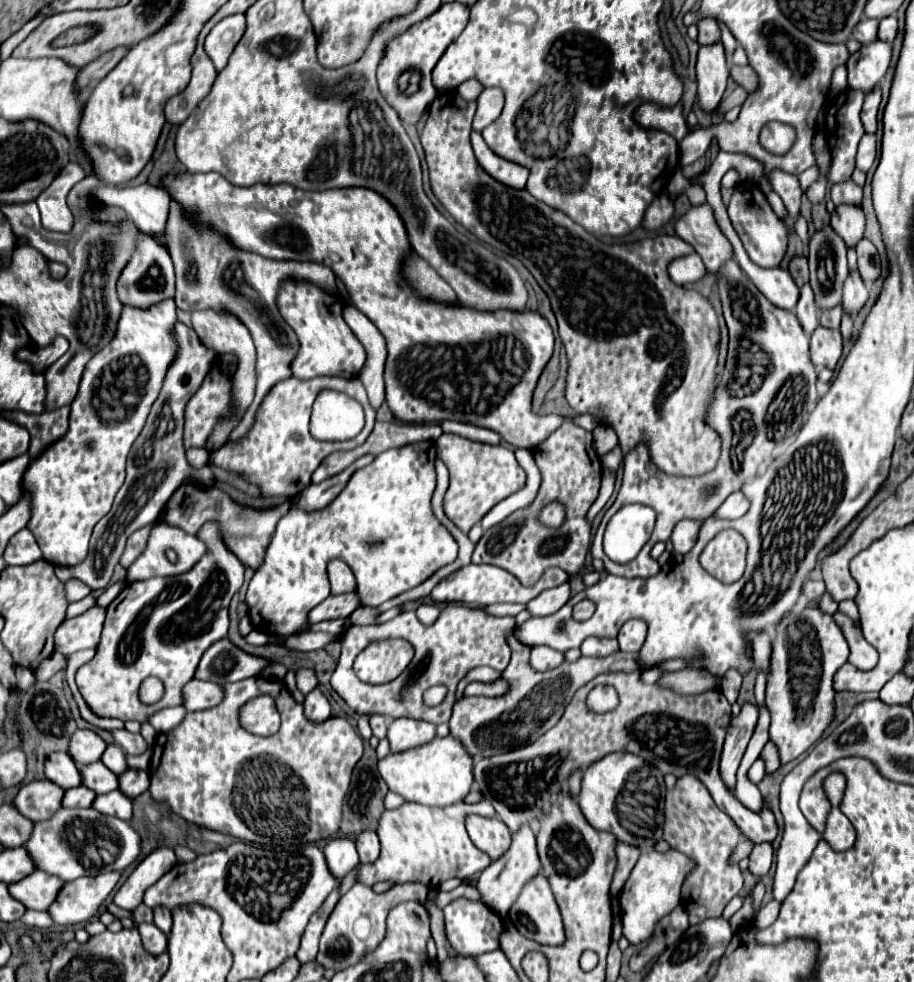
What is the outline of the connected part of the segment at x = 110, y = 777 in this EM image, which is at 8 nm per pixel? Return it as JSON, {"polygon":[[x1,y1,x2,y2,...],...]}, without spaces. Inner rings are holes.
{"polygon":[[93,762,83,766,81,776,83,776,83,784,87,778,87,788,91,788,95,794,107,794,119,788,117,776,109,768,105,768,103,762]]}

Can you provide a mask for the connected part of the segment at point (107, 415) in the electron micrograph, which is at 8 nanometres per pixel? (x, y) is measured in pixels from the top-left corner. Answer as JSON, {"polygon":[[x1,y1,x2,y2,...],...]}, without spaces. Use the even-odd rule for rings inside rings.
{"polygon":[[174,298,147,310,124,306,117,336,99,356,95,354,93,362,83,371,77,395,71,403,67,434,47,446,27,466,23,474,23,494,31,496,31,520,27,528,37,538,45,560,53,566,75,566,85,560,93,526,109,512,125,480,125,458,129,448,143,430,151,404,163,388,167,368,177,355,178,347,172,334,176,321],[103,356,113,356,113,360,103,360],[133,360,141,360,143,368,135,366]]}

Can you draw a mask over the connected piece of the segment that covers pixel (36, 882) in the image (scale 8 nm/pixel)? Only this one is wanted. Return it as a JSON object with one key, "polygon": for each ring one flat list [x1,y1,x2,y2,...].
{"polygon":[[31,872,29,876,25,876,23,880,11,882,9,886,9,894,19,900,25,908,31,910,47,910,51,906,51,902,55,900,59,888,63,886,63,882,57,876,49,876,45,872]]}

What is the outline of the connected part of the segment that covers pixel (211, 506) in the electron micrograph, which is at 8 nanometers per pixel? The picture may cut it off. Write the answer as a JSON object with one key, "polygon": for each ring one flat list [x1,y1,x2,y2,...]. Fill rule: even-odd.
{"polygon":[[187,482,187,484,181,484,173,492,173,496,167,500,157,522,165,522,175,528,183,528,183,532,193,534,193,536,199,532,199,528,203,524,217,522,219,534,221,534,223,542,227,544,227,548,231,548,231,552,235,552,235,556,239,556,239,560,245,564,245,568,255,570,255,568,259,568,259,564,263,564,263,552,267,550,267,544,271,542,275,524,289,510,291,510,291,500,285,500,283,504,279,504,275,508,259,510,259,508,249,508,249,506,237,504,229,494,219,490,219,486,203,488,195,482],[177,496,179,496,179,502,177,502]]}

